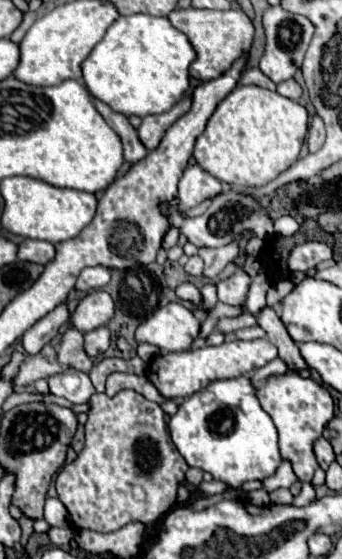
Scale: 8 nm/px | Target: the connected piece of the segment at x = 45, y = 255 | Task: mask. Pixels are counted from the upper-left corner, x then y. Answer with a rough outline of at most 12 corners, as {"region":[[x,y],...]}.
{"region":[[24,239],[18,259],[46,265],[54,259],[48,241]]}

